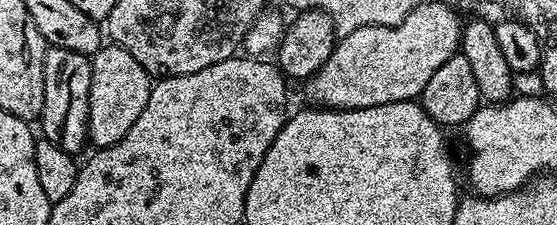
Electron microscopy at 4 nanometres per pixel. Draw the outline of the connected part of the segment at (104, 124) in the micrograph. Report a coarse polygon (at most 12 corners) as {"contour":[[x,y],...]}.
{"contour":[[130,52],[91,59],[88,142],[134,128],[154,82]]}

